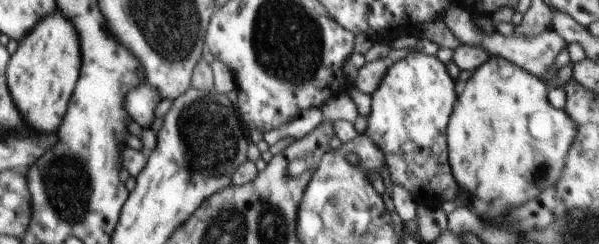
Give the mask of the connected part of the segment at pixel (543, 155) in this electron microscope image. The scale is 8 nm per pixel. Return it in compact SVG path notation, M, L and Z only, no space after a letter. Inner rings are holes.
M491 56L488 61L485 61L478 69L475 69L472 77L459 88L459 95L455 101L446 132L449 164L457 184L460 186L460 190L470 195L471 208L469 209L487 225L489 221L493 221L502 215L507 215L513 208L537 198L541 194L541 191L544 191L546 188L553 188L560 179L566 163L566 156L573 141L576 139L578 126L563 109L555 109L549 103L547 99L548 92L549 88L539 77L533 76L524 68L517 66L507 59L497 58L497 56Z

